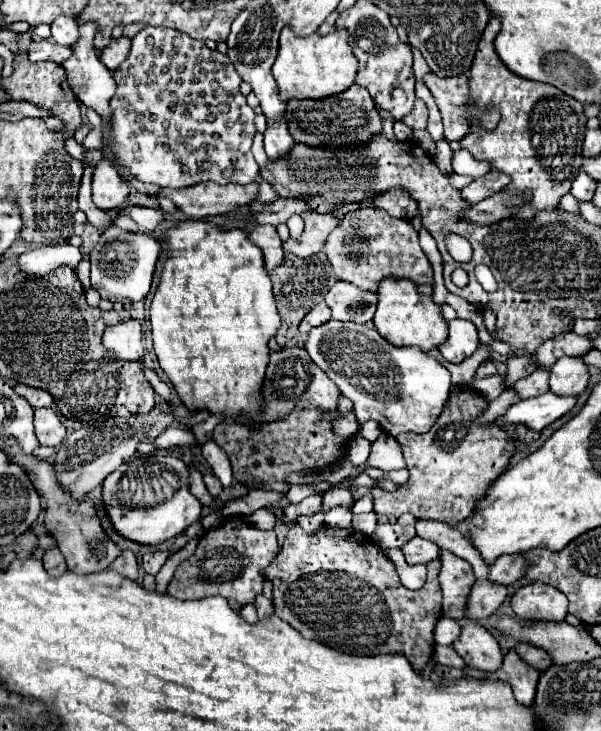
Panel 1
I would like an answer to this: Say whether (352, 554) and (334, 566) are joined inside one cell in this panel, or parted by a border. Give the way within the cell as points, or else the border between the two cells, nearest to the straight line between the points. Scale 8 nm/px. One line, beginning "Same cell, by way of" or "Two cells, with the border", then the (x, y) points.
Same cell, by way of (348, 565)

